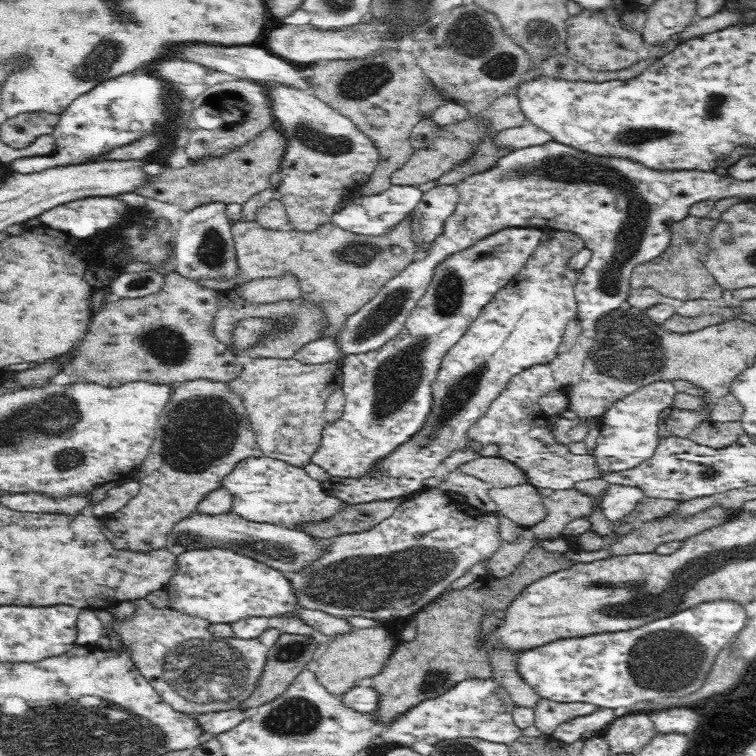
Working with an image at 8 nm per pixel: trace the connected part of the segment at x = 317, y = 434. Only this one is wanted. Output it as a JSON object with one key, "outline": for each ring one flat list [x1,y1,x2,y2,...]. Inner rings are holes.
{"outline":[[295,357,253,358,244,361,243,367,243,373,240,373,238,378,231,380,229,385,236,394,242,397,261,454,292,466,304,467,311,464,311,458,321,442,321,430,326,424,323,417,324,402,336,388,341,388,339,360,325,362,321,365,307,365,302,364]]}

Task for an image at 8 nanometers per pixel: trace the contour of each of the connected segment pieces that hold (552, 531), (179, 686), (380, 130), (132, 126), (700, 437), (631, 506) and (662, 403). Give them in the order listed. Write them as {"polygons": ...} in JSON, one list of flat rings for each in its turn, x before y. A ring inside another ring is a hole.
{"polygons":[[[539,489,547,516,528,530,539,540,563,536,564,526,576,517,590,517,594,499,578,489]],[[144,598,132,600,132,605,132,616,113,616,112,630,120,636,121,646,130,653,134,667,164,702,188,716,238,709,256,689,267,652,281,634,270,627,250,640,216,639,206,630,209,622,203,618,169,606,155,608]],[[393,46,390,51,376,52,372,56,366,56,366,58,320,61,301,68,305,73,309,93,340,114,348,117,358,127,358,130,372,141,372,145,378,149,378,155,380,155,378,164,376,164,369,181,360,187,363,194,372,196,388,190,392,185,388,176,394,170,398,170,405,162,408,162,408,158,414,154,415,150,408,141,412,128,416,126,418,121,424,120,420,115,418,96,429,78,422,73,422,69,416,64,414,55,411,51,400,51]],[[146,67,101,82,90,93,76,98,59,116,51,134,53,138,56,138,56,150,52,156,46,157,48,162,46,158,18,158,9,163,7,168,18,173,32,173,50,166,86,162,118,146,152,135,152,132,156,132,164,120,168,120,167,103,162,100,162,95,168,92,166,83,150,75]],[[710,420,702,421,690,434,695,444,714,449,724,449,738,442,746,435,741,421,719,423]],[[610,485,603,493,599,507,610,524,618,524,632,512,644,497,642,490,624,485]],[[671,381,652,382,615,402,603,414,598,420,600,436,593,456,593,462,597,465,594,468,601,473,600,479,608,474,634,470,654,456,661,439,658,433,660,412,672,406,676,392]]]}

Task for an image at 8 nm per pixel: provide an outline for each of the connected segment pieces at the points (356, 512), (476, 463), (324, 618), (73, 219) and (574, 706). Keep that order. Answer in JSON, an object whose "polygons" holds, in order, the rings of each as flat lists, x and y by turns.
{"polygons":[[[420,491,388,501,373,501,346,506,335,516,324,518,324,520,302,522,302,524,296,524,294,528,304,531,313,539,325,540,332,538,332,536,338,536,338,534,352,534,370,530,385,518,392,516,400,504,418,498,418,496,420,496]],[[477,456,475,460,458,466,463,474,478,478,490,488,504,488,526,484,525,473,512,462,500,457]],[[300,606,295,607,292,612,278,614,276,617,298,617,300,621,308,623,308,626,316,628,318,632,322,632,322,634,327,634,328,636,344,634,344,632,352,630,350,623,344,621,344,619,326,614,321,610,308,610]],[[88,198,60,204,45,210,37,218,50,228,65,231,72,238,88,238,98,230,115,226,128,209,130,206,114,198]],[[538,697,538,702,534,706,534,725,542,732,551,735,560,724,578,716,587,716,595,712,597,706,581,703,554,702]]]}

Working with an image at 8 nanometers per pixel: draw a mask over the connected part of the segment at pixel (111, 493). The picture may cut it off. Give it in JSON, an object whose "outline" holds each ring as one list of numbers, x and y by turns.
{"outline":[[138,467,131,474,131,477,134,478,132,482,129,481,108,490,106,498,100,504,96,504,89,514,92,514,94,517,100,516,104,518,106,515,114,514,114,512,121,510,139,493,140,474,142,473,140,473,140,467]]}

